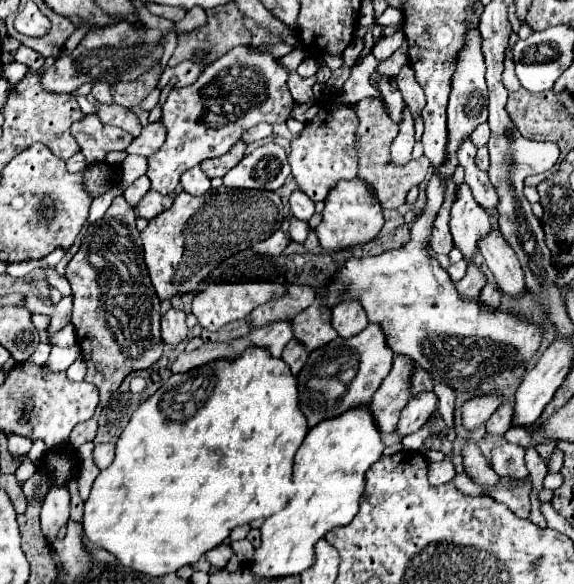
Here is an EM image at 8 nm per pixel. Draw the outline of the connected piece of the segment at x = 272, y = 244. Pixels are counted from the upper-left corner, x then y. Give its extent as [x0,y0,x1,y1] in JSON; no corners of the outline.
[253,229,289,255]

